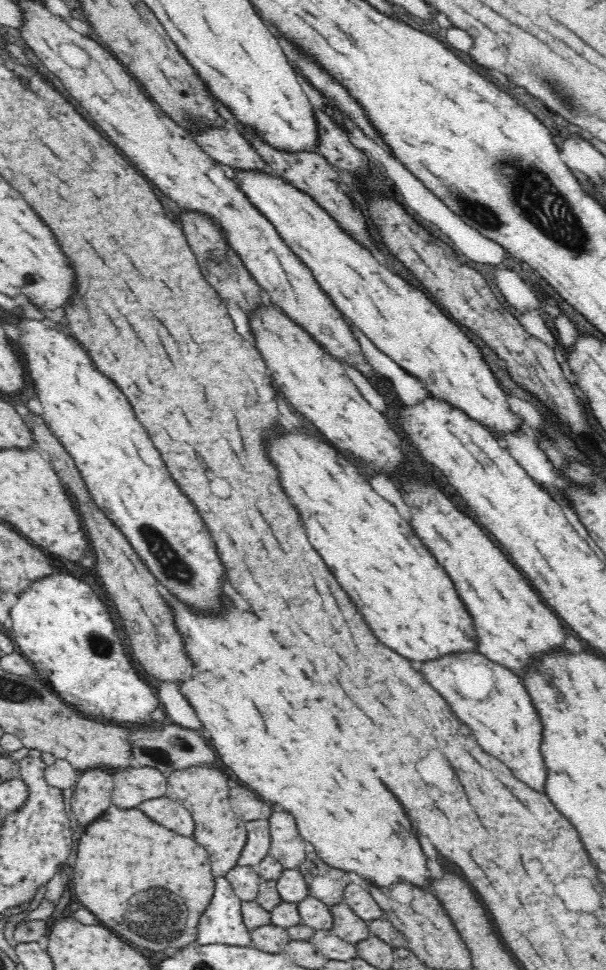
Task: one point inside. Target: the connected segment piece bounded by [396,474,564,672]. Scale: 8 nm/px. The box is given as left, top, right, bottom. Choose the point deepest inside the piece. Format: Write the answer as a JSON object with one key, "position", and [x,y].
{"position":[512,625]}

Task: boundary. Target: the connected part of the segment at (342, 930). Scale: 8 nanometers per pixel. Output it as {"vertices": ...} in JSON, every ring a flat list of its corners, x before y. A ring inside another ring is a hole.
{"vertices":[[346,903,332,905,329,909,333,916,331,931,336,936,353,945,369,937,367,921,362,920]]}

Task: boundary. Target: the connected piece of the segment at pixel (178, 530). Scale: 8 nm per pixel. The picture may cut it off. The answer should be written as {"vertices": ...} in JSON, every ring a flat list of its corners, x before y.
{"vertices":[[24,316,16,326,22,332,16,344,42,402,43,419,75,460,96,505,128,536,150,572,171,594,197,608,200,604,216,604,220,574,224,574,216,546,204,532,204,522,196,516,192,504,172,484,160,454,136,420,126,396,94,368,90,354,74,336,66,336,56,328,58,322]]}

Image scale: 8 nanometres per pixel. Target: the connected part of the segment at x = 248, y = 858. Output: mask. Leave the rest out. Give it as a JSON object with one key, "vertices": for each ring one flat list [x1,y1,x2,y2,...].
{"vertices":[[253,820,245,822,247,840,240,856,238,865,256,866,266,855,271,845,269,822,267,820]]}

